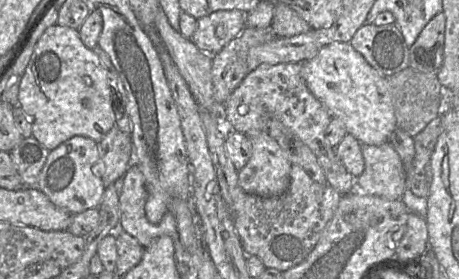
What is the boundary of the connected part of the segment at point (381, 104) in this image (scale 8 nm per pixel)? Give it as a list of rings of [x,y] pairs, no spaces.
[[[348,42],[324,46],[315,57],[302,62],[302,76],[310,92],[332,117],[344,123],[347,133],[361,144],[381,145],[397,128],[387,77],[370,66]]]

